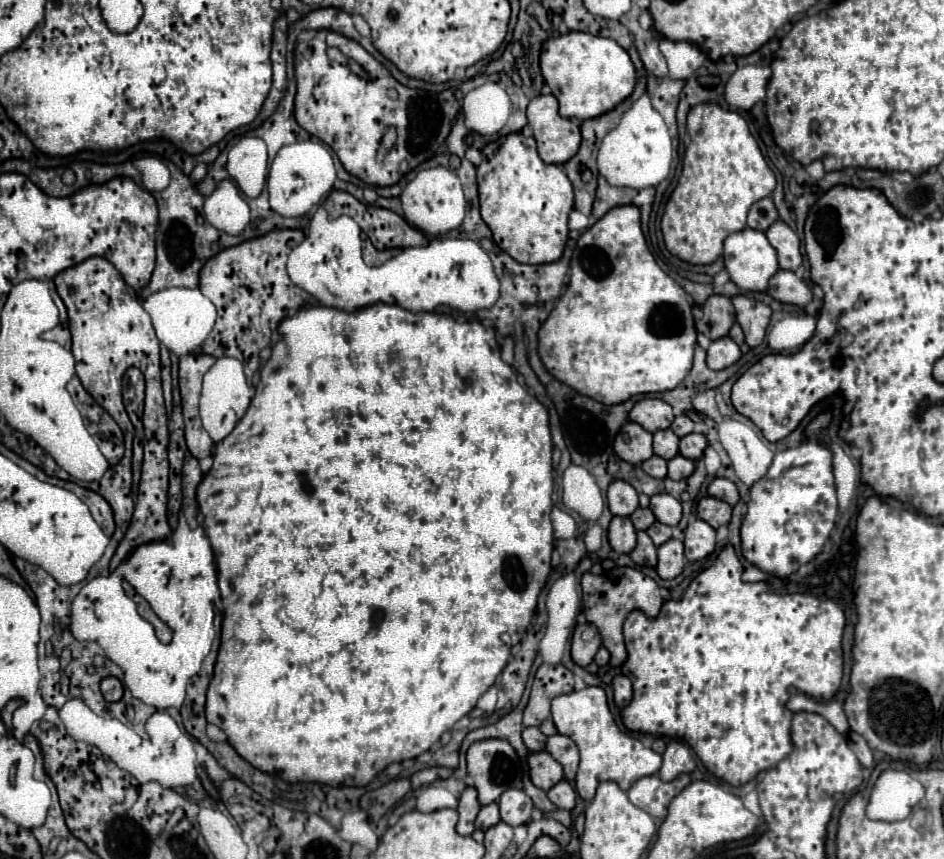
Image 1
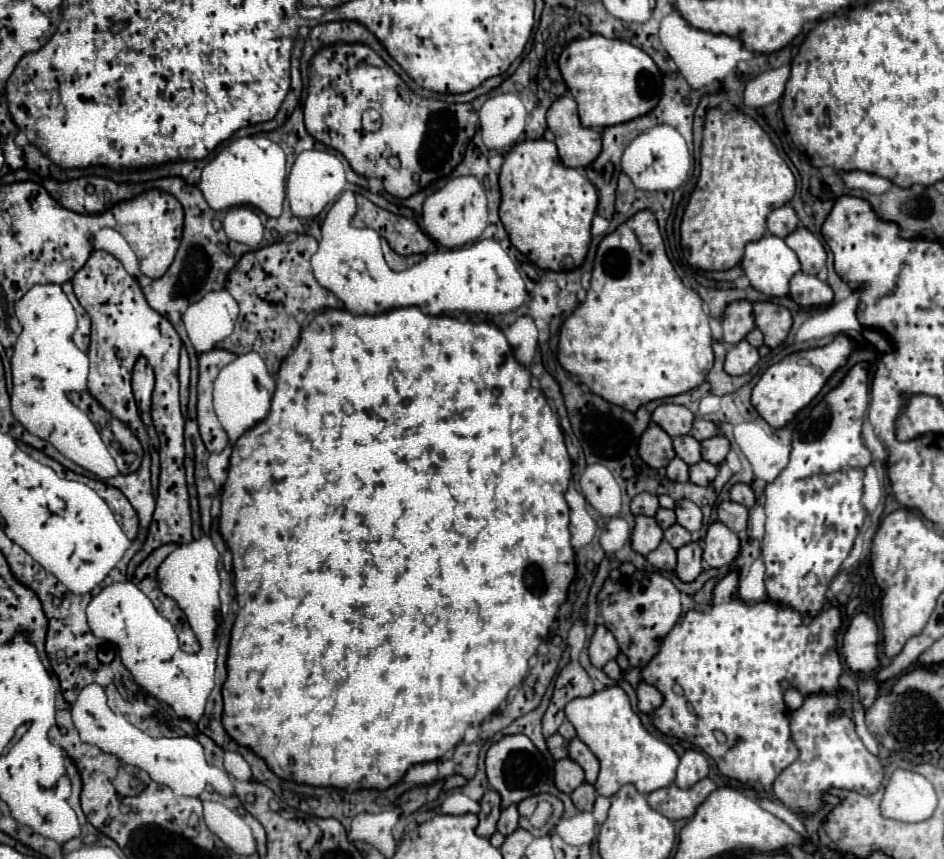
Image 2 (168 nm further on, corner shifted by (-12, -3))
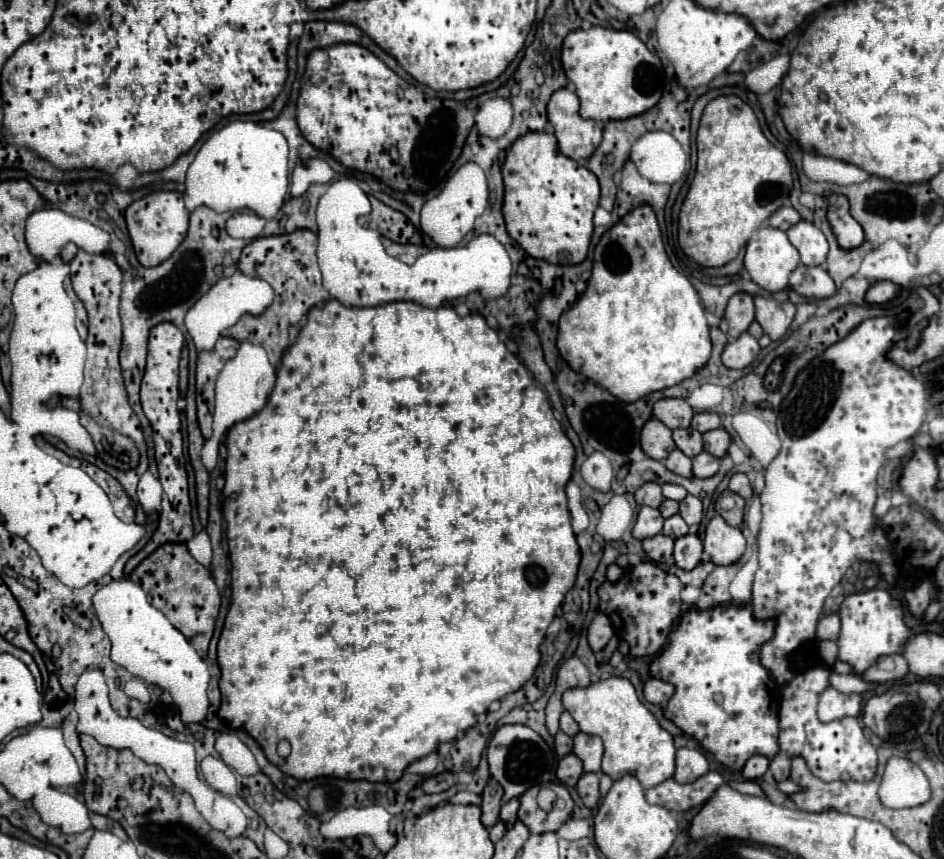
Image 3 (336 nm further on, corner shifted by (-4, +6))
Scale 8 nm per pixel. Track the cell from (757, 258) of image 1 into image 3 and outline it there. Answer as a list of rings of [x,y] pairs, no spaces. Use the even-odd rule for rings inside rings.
[[[761,227],[745,247],[743,265],[759,287],[775,293],[787,287],[789,273],[799,265],[799,253],[781,229]]]

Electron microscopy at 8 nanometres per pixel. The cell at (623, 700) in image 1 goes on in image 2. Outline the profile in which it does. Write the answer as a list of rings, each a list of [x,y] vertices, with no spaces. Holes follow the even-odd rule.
[[[641,682],[639,684],[637,698],[639,698],[639,710],[641,712],[647,712],[647,714],[653,714],[663,704],[661,692],[655,686],[647,684],[647,682]]]

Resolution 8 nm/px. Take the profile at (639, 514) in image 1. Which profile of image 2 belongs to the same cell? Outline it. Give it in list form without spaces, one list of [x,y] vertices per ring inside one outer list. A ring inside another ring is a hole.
[[[659,508],[657,510],[657,522],[659,522],[659,526],[665,530],[665,528],[669,528],[669,526],[673,526],[675,522],[677,522],[677,516],[675,516],[675,510],[665,510],[665,508]]]

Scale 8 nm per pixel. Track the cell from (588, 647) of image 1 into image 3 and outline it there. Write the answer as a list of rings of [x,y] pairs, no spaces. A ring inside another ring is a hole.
[[[603,613],[595,615],[593,621],[591,621],[591,625],[589,625],[589,629],[587,629],[589,647],[591,647],[595,653],[599,653],[599,651],[605,649],[605,645],[611,641],[613,635],[615,635],[615,633],[613,633],[611,621],[609,621]]]

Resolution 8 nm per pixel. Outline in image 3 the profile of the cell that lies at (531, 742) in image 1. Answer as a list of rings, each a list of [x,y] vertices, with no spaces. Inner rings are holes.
[[[559,731],[559,733],[555,735],[555,751],[557,751],[557,755],[563,757],[563,755],[571,753],[571,749],[573,749],[573,741],[571,741],[571,737],[565,735],[563,731]]]

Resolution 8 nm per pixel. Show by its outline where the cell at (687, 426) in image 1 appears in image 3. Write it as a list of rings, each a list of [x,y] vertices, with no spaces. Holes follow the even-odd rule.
[[[695,413],[693,421],[691,421],[691,427],[697,429],[699,433],[705,433],[705,431],[721,427],[721,419],[719,419],[717,413]]]

